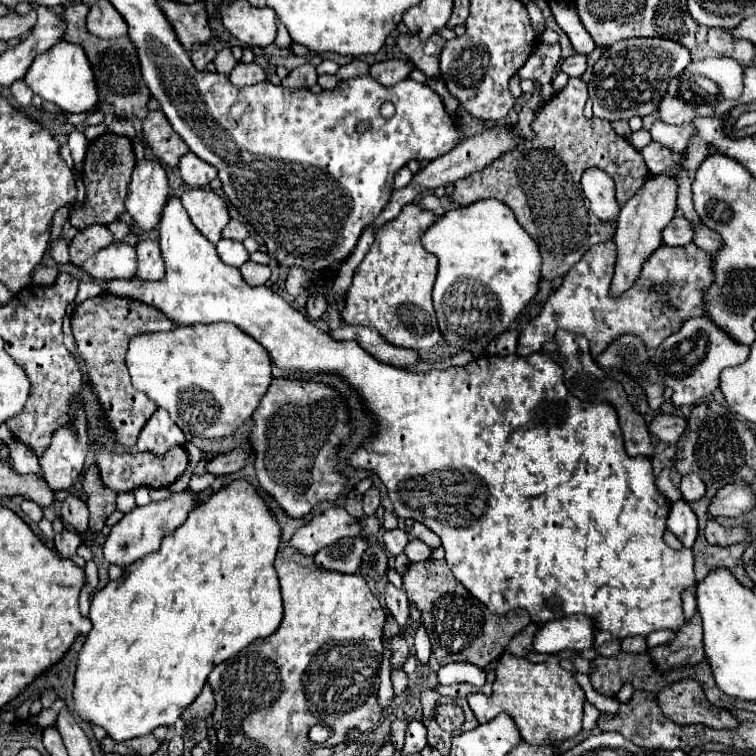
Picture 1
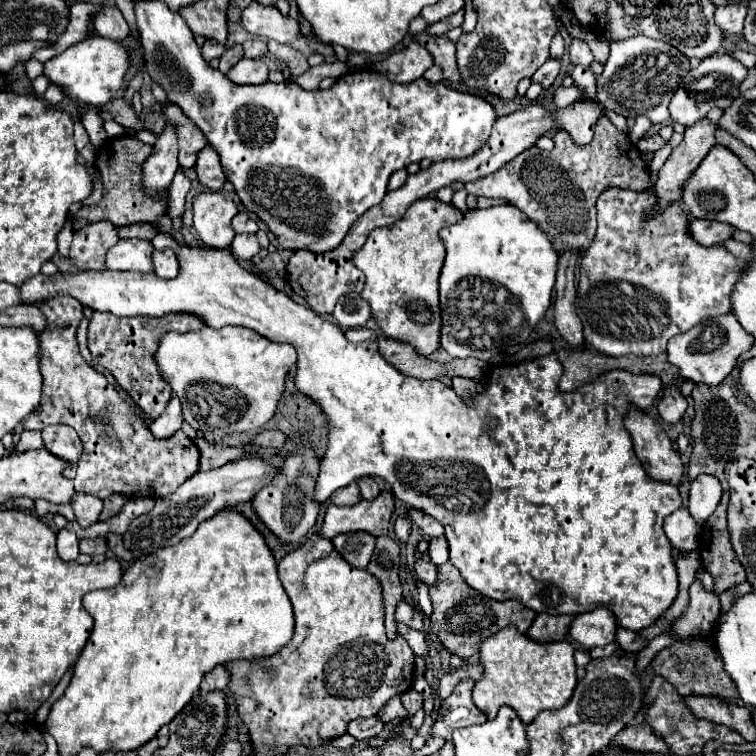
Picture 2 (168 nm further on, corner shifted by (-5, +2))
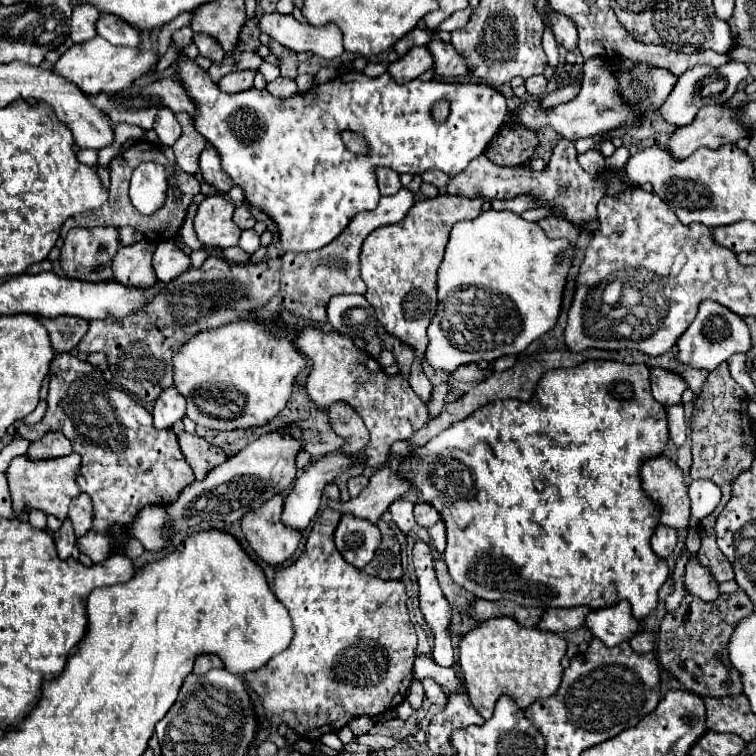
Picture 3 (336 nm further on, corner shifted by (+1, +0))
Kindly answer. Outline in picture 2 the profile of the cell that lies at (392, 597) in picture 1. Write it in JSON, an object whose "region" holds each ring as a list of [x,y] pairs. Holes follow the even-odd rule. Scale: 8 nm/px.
{"region":[[[396,625],[398,627],[398,633],[400,635],[404,635],[404,639],[408,641],[408,645],[410,645],[410,649],[414,651],[414,655],[418,655],[418,657],[422,657],[422,659],[426,659],[428,657],[428,643],[426,643],[426,639],[424,639],[424,635],[422,635],[422,631],[412,631],[412,629],[408,629],[406,625]]]}

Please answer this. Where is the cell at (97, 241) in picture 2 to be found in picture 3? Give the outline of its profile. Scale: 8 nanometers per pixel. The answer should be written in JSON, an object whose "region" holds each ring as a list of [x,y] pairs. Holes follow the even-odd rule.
{"region":[[[74,227],[68,231],[68,235],[64,239],[64,247],[62,247],[62,255],[60,255],[62,271],[68,277],[84,279],[84,281],[112,279],[110,263],[112,263],[112,257],[116,255],[118,247],[120,247],[120,241],[118,241],[118,229],[116,227],[94,227],[94,229]]]}

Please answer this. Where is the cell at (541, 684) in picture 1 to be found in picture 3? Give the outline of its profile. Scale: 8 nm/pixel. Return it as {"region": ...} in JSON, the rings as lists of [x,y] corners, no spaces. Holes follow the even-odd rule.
{"region":[[[510,617],[490,619],[472,629],[460,639],[458,663],[464,671],[466,691],[470,695],[472,707],[484,717],[490,719],[496,701],[500,695],[510,695],[514,703],[526,711],[538,699],[548,699],[560,687],[564,667],[560,661],[566,655],[566,641],[548,631],[536,631],[520,627]]]}

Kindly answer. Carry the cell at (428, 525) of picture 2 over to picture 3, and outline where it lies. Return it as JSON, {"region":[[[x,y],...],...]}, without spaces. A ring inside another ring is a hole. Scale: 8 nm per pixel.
{"region":[[[416,503],[414,505],[414,517],[416,517],[416,523],[424,529],[430,529],[440,521],[438,511],[428,503]]]}

